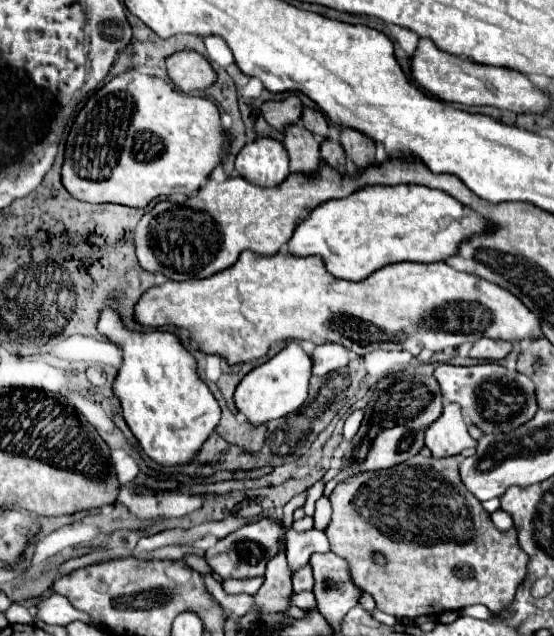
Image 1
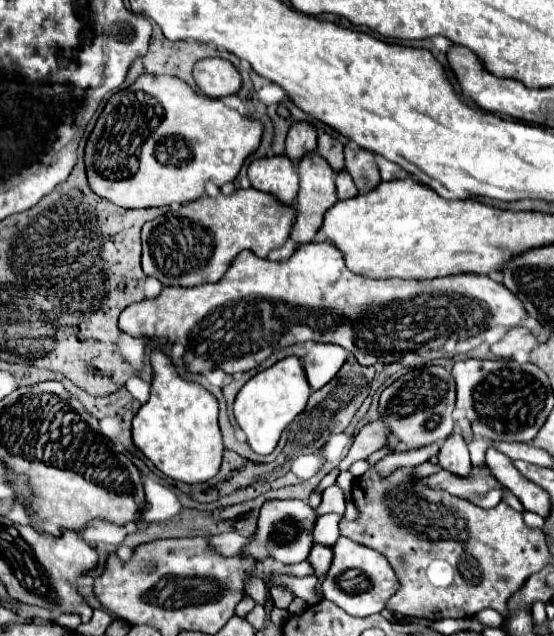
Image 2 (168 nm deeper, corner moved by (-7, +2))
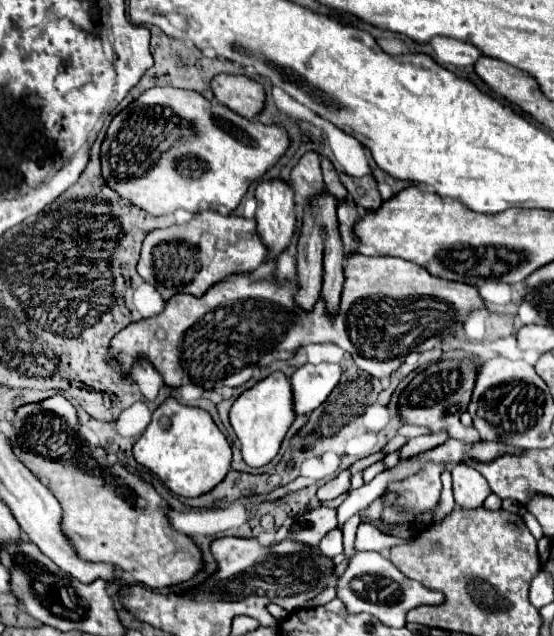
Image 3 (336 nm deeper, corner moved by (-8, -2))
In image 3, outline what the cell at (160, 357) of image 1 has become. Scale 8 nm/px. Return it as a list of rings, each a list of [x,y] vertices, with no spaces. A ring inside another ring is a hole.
[[[168,398],[154,410],[152,422],[134,442],[134,458],[138,464],[150,468],[174,494],[194,498],[210,492],[224,480],[230,470],[232,450],[206,410]]]

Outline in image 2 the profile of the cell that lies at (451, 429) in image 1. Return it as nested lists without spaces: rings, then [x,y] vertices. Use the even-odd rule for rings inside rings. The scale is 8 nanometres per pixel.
[[[451,434],[439,450],[439,466],[455,476],[471,474],[471,458],[461,434]]]

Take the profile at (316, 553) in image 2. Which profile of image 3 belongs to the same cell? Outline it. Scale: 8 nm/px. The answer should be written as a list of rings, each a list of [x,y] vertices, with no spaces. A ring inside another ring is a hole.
[[[330,530],[320,542],[320,554],[326,558],[334,558],[342,552],[342,530]]]

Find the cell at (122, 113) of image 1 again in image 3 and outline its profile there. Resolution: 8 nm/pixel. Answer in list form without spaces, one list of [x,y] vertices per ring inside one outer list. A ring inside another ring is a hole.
[[[154,86],[118,112],[106,132],[100,150],[102,178],[118,196],[130,200],[152,216],[172,214],[176,210],[200,212],[214,204],[226,206],[230,212],[240,204],[248,184],[262,176],[288,148],[288,136],[278,126],[266,126],[258,120],[248,120],[222,104],[206,100],[194,90],[172,86]]]

